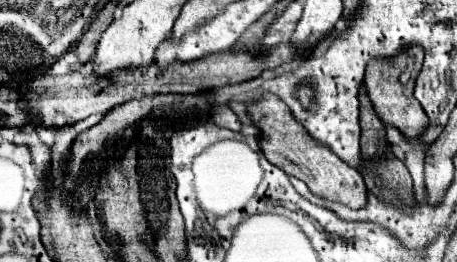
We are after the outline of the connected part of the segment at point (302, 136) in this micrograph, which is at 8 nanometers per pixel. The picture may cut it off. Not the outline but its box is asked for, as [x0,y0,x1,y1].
[249,94,367,210]

